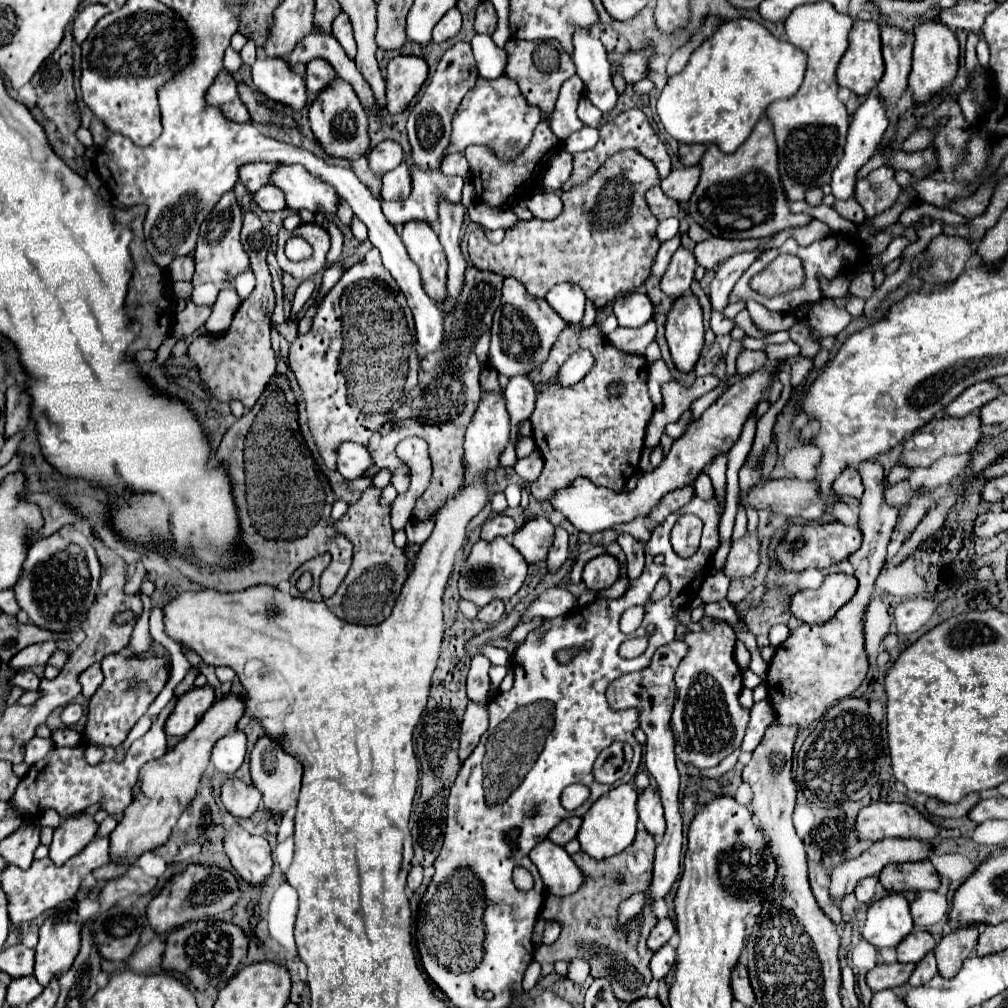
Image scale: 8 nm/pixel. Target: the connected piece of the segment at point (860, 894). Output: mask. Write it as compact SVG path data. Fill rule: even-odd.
M862 878L862 880L856 884L854 894L856 894L856 898L858 898L858 902L860 902L860 904L864 904L864 902L870 902L870 900L872 900L876 884L878 884L878 878Z

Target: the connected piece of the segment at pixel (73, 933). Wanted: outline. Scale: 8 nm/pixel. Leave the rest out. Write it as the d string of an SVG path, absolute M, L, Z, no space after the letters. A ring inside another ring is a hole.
M76 912L70 916L48 918L42 924L34 958L34 976L42 986L70 970L70 964L80 948L80 928L82 922L78 920Z

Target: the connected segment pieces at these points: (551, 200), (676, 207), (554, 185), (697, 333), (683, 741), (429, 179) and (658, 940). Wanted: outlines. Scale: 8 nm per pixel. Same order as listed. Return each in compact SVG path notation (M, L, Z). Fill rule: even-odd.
M540 192L526 198L526 206L532 210L534 218L552 220L562 212L562 200L556 192Z
M654 186L646 192L646 202L652 210L652 214L658 218L658 220L664 220L664 218L678 218L678 220L684 220L684 212L680 210L680 204L668 196L664 196L664 192L660 190L660 186Z
M560 150L556 156L550 158L550 162L544 166L540 174L540 182L546 188L560 190L560 186L572 176L572 154L566 150ZM548 168L548 172L546 172Z
M694 294L674 300L666 318L666 340L674 366L680 372L692 372L704 346L702 310Z
M702 620L702 632L690 632L684 642L690 646L686 658L676 670L676 704L672 712L672 732L676 738L676 758L686 766L706 770L718 766L728 754L740 748L746 734L750 712L740 706L742 670L734 660L736 634L728 624Z
M404 152L404 162L410 166L410 178L412 178L412 192L406 200L398 200L398 202L386 202L382 200L382 212L386 216L386 220L390 222L390 226L400 234L400 226L404 226L406 222L412 222L412 220L422 220L422 222L428 222L428 224L436 224L438 222L438 204L440 200L444 202L452 202L452 204L458 204L460 202L460 196L462 196L462 186L464 186L464 180L460 176L444 176L440 170L422 170L414 164L412 160L412 154L410 152Z
M662 918L658 920L658 924L652 928L650 936L648 936L648 948L652 952L656 952L658 948L662 948L672 936L676 934L676 928L674 928L674 922L670 918Z

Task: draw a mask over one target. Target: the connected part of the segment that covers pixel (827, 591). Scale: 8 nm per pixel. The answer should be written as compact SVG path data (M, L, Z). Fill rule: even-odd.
M828 574L818 590L800 590L792 596L792 614L806 624L824 624L854 596L858 580L846 574Z

